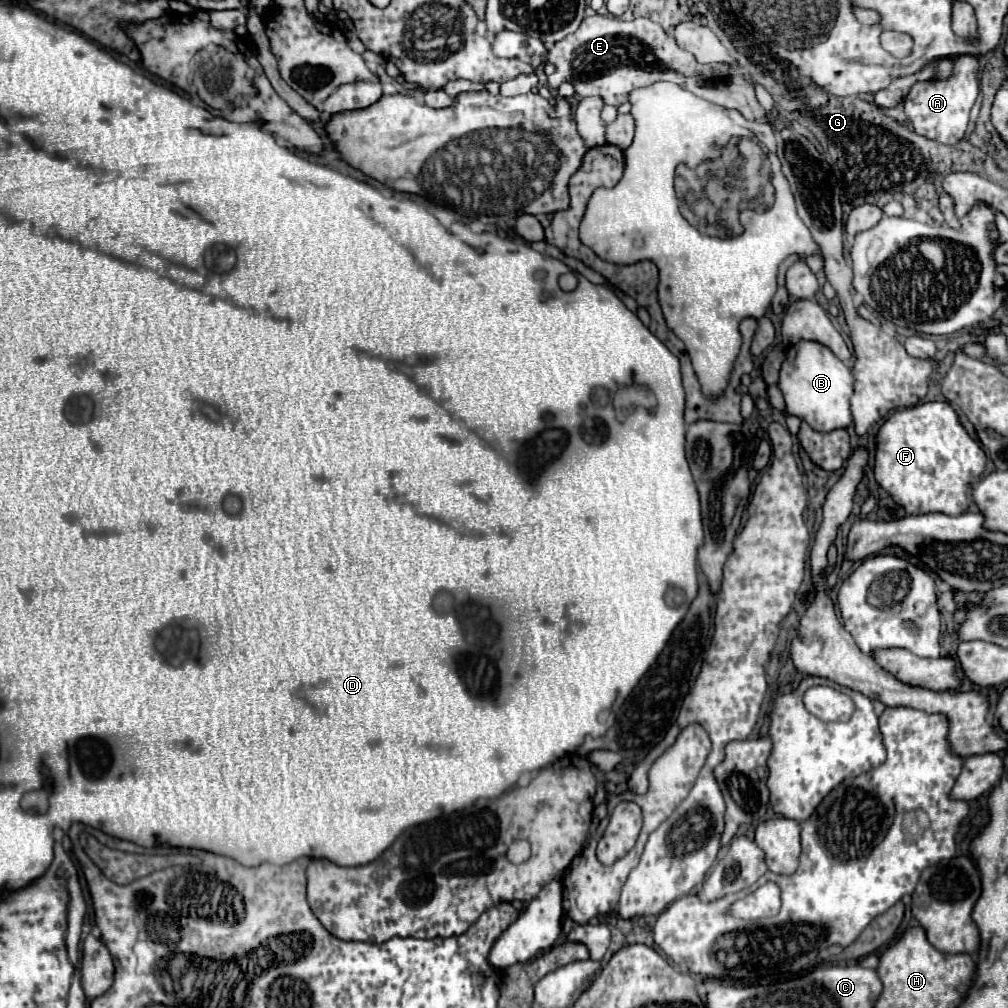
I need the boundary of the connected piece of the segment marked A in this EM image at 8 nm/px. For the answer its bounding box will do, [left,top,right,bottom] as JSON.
[904,55,978,145]

